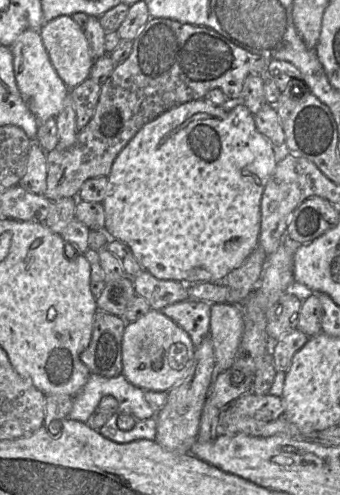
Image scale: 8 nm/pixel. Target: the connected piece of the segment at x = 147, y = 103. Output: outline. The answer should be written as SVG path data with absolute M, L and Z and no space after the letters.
M151 18L133 40L130 56L117 64L110 77L102 84L95 113L89 123L78 131L74 145L67 150L56 148L47 153L48 174L44 196L52 202L77 197L87 180L109 176L117 155L143 126L178 105L204 99L215 88L222 90L230 103L238 101L245 79L251 74L267 75L269 62L261 55L236 46L209 27L168 18Z

